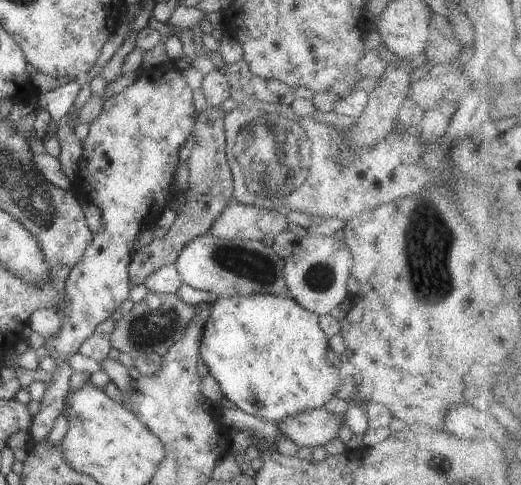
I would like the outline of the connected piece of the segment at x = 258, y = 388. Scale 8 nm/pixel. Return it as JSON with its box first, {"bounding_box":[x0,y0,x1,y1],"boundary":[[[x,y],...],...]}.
{"bounding_box":[199,293,348,422],"boundary":[[[254,293],[216,297],[201,334],[199,351],[226,399],[246,414],[278,422],[300,411],[324,408],[340,382],[348,378],[348,368],[340,361],[340,355],[330,350],[318,319],[319,315],[302,308],[290,296]]]}

